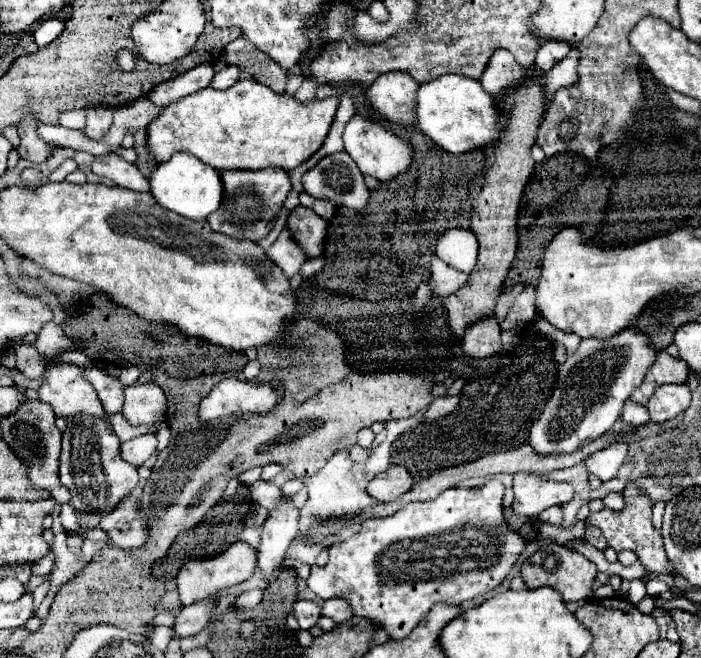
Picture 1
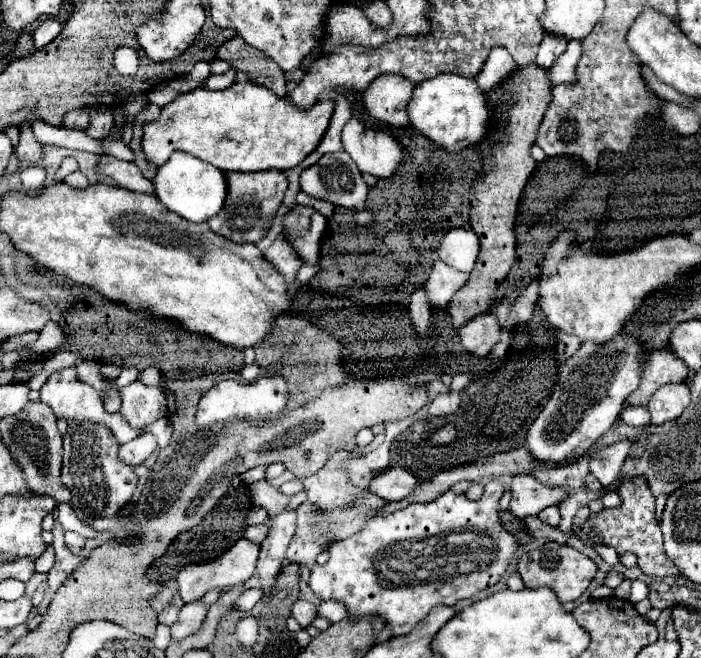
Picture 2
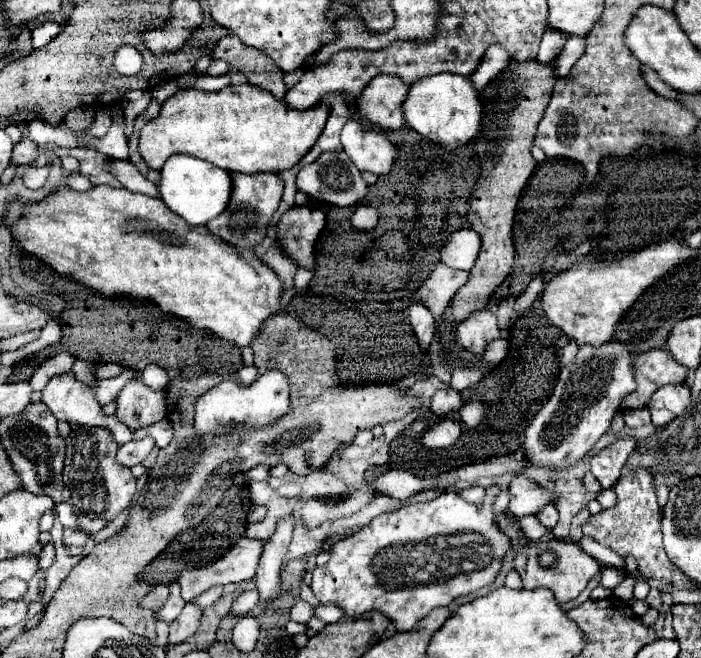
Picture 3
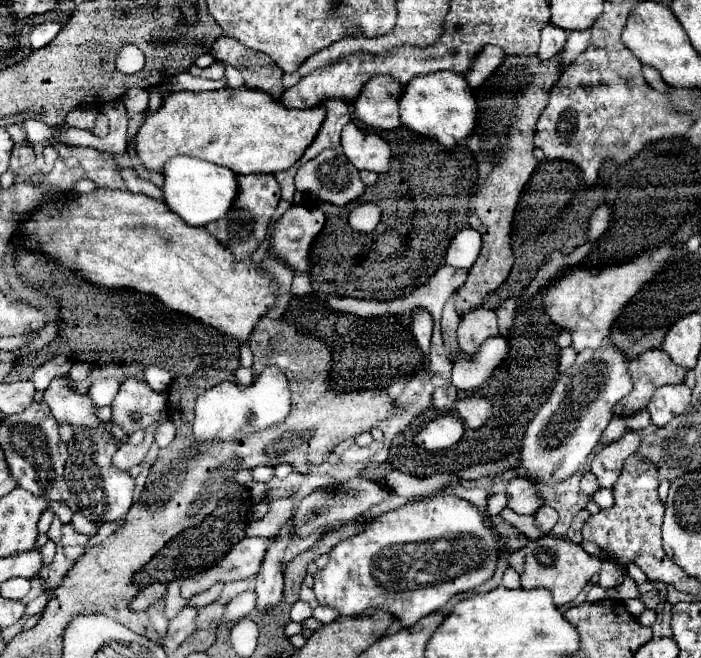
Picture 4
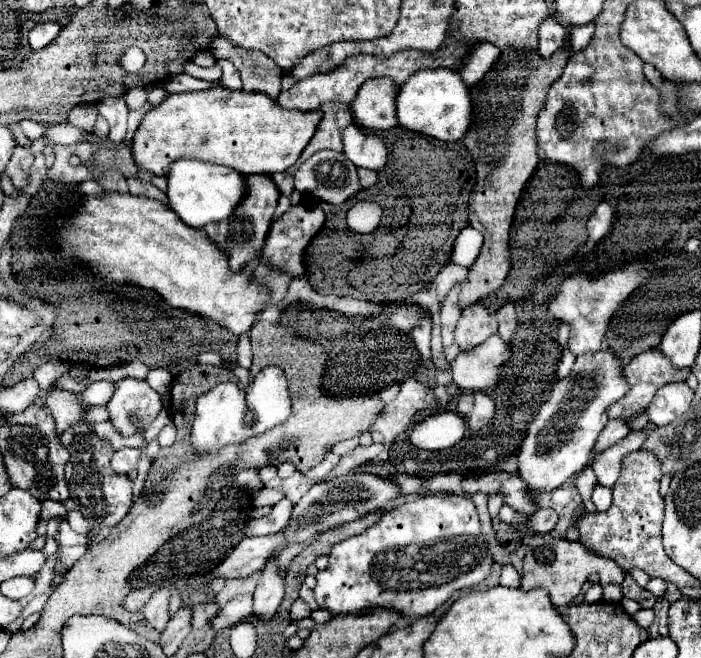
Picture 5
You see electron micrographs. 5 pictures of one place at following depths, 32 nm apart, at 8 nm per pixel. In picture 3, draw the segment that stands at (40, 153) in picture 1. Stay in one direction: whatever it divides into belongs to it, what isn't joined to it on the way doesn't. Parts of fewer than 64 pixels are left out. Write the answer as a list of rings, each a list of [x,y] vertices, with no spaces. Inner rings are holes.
[[[24,132],[24,134],[22,134],[22,140],[14,146],[14,154],[12,154],[12,158],[16,160],[18,166],[36,162],[36,158],[38,158],[38,144],[32,142],[32,138],[28,136],[28,132]]]

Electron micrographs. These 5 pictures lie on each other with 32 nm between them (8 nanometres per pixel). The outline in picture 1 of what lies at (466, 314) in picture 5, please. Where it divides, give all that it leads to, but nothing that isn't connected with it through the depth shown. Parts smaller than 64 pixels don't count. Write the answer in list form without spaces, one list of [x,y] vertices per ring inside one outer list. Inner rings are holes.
[[[494,316],[484,318],[484,320],[478,320],[476,324],[472,324],[464,336],[464,342],[466,342],[466,356],[470,360],[494,356],[502,346],[496,318]]]

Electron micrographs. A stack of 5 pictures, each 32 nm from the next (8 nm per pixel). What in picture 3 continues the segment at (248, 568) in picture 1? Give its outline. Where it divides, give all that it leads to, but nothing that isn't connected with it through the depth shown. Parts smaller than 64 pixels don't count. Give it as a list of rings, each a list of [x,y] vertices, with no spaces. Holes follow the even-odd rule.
[[[240,538],[236,546],[228,550],[220,560],[202,568],[182,570],[177,579],[182,588],[182,598],[186,602],[192,602],[196,596],[200,596],[212,586],[226,586],[250,580],[256,572],[262,546],[262,540]]]

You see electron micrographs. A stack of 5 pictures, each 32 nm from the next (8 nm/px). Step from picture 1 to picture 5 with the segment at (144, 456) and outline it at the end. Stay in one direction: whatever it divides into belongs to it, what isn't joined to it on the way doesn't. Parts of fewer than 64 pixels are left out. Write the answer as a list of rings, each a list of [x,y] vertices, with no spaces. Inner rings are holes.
[[[120,448],[120,450],[116,450],[116,454],[112,456],[112,470],[120,472],[120,474],[132,472],[142,456],[142,450],[144,448]]]

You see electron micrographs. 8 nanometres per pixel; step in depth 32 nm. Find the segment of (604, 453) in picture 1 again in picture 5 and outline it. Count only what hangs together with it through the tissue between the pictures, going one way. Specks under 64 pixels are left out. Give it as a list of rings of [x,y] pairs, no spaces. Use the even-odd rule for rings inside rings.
[[[630,430],[630,434],[624,440],[606,448],[604,452],[600,452],[594,458],[592,470],[594,470],[600,486],[606,486],[606,488],[614,486],[614,482],[618,480],[618,472],[620,472],[620,464],[622,464],[624,456],[638,450],[644,444],[646,436],[648,436],[646,430]]]

